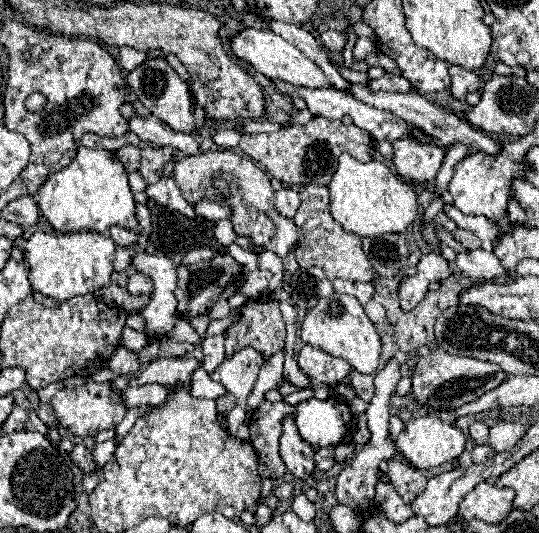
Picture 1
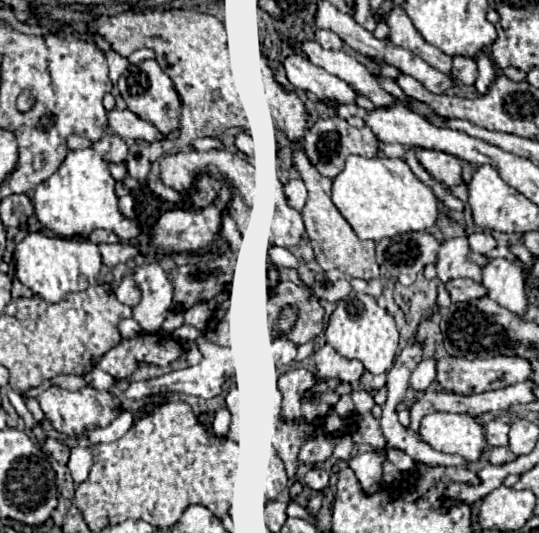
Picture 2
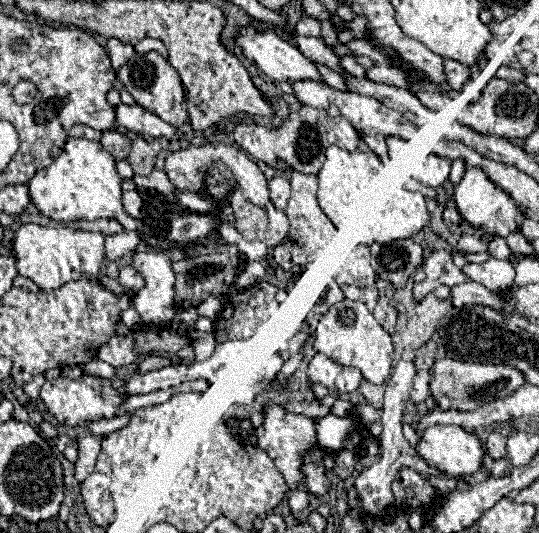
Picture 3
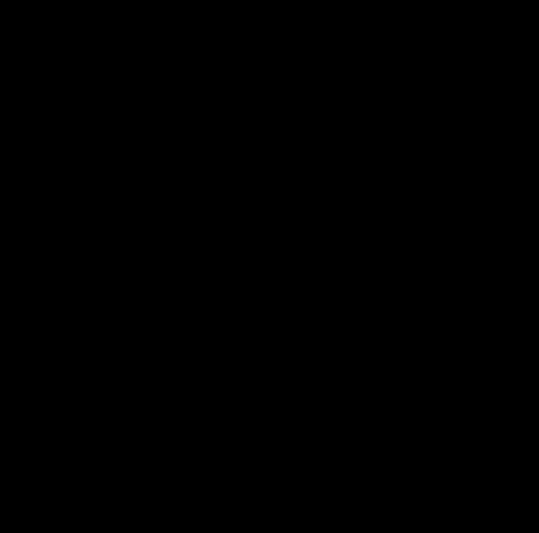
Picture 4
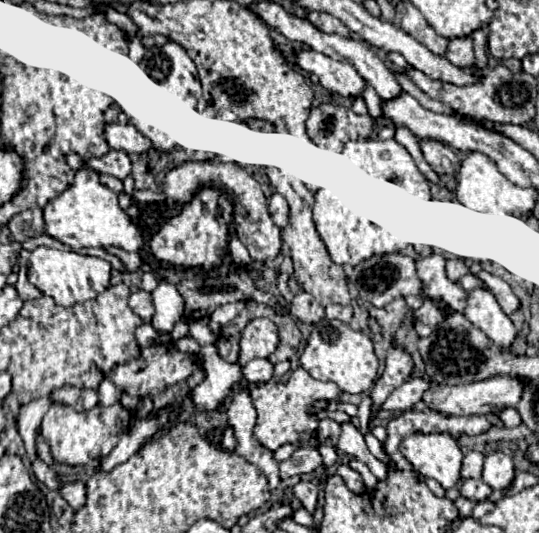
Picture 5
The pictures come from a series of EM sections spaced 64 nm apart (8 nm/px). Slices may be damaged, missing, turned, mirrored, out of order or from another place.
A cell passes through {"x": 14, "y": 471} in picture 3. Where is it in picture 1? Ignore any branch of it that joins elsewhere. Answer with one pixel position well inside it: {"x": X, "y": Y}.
{"x": 21, "y": 481}

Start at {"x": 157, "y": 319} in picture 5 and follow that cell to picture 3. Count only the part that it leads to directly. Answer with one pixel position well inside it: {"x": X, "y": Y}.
{"x": 155, "y": 302}

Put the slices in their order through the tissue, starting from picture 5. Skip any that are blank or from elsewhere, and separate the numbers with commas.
5, 2, 3, 1

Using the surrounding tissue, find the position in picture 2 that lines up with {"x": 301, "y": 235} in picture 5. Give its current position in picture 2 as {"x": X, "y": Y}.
{"x": 321, "y": 216}

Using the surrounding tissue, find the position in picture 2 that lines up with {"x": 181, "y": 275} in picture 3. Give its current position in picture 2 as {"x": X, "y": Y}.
{"x": 174, "y": 281}

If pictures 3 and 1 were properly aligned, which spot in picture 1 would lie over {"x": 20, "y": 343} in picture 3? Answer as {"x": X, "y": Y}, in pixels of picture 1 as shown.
{"x": 33, "y": 353}

